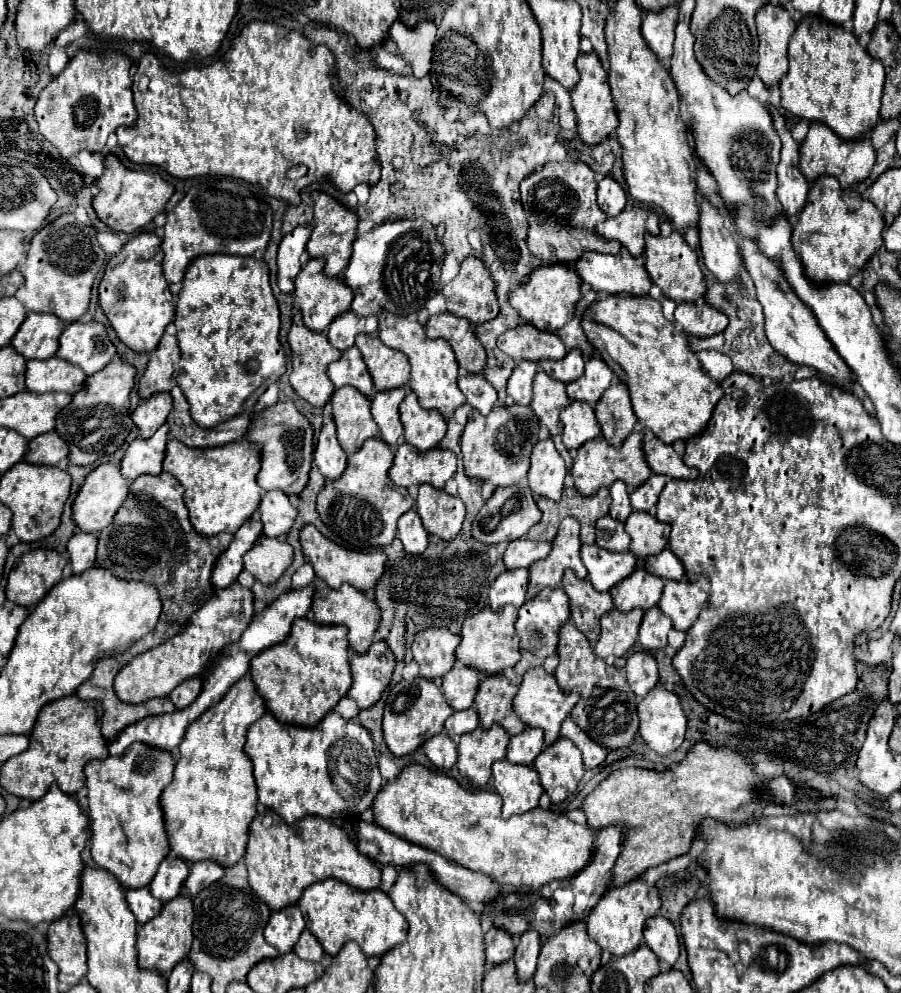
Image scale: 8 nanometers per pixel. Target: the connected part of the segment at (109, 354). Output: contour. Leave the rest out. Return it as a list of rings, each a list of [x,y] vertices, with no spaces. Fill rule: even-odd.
[[[98,321],[70,323],[60,335],[60,347],[56,355],[72,365],[84,369],[86,375],[94,375],[104,369],[116,355],[116,347],[108,339],[106,327]]]

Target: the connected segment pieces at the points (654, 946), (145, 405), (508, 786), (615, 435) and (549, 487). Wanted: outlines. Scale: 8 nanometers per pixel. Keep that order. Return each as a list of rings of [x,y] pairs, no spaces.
[[[656,915],[656,917],[646,921],[646,925],[644,925],[644,941],[658,955],[658,959],[662,963],[672,967],[674,961],[678,959],[678,953],[680,953],[678,933],[676,933],[674,925],[666,917]]]
[[[170,393],[152,395],[150,399],[142,401],[138,409],[132,413],[132,421],[140,429],[142,437],[152,437],[160,425],[164,425],[168,413],[172,409]]]
[[[502,759],[492,765],[492,779],[496,793],[504,801],[502,805],[504,819],[538,807],[538,799],[544,793],[544,789],[540,785],[536,769],[520,767],[516,763],[508,763],[508,759]]]
[[[620,381],[612,383],[612,387],[608,387],[608,391],[604,391],[596,403],[594,411],[606,443],[610,447],[620,447],[636,423],[628,387]]]
[[[552,439],[538,441],[532,451],[532,463],[528,471],[528,483],[536,497],[560,501],[562,485],[566,477],[564,459],[556,451]]]

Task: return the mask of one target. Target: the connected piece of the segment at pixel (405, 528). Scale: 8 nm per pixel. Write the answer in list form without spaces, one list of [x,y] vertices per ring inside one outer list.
[[[414,509],[398,519],[398,537],[404,543],[404,551],[420,555],[428,547],[428,533],[422,527],[422,521]]]

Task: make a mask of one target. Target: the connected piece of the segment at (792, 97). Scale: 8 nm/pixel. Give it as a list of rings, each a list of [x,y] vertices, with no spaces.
[[[806,15],[800,23],[796,33],[788,45],[788,59],[790,67],[788,73],[780,79],[780,93],[782,93],[782,107],[808,121],[826,123],[836,135],[842,139],[858,139],[860,135],[874,129],[880,111],[880,97],[884,87],[884,67],[878,59],[866,53],[866,49],[858,43],[852,31],[844,33],[844,27],[832,27],[832,23],[824,23],[824,19],[816,19],[816,15]]]

